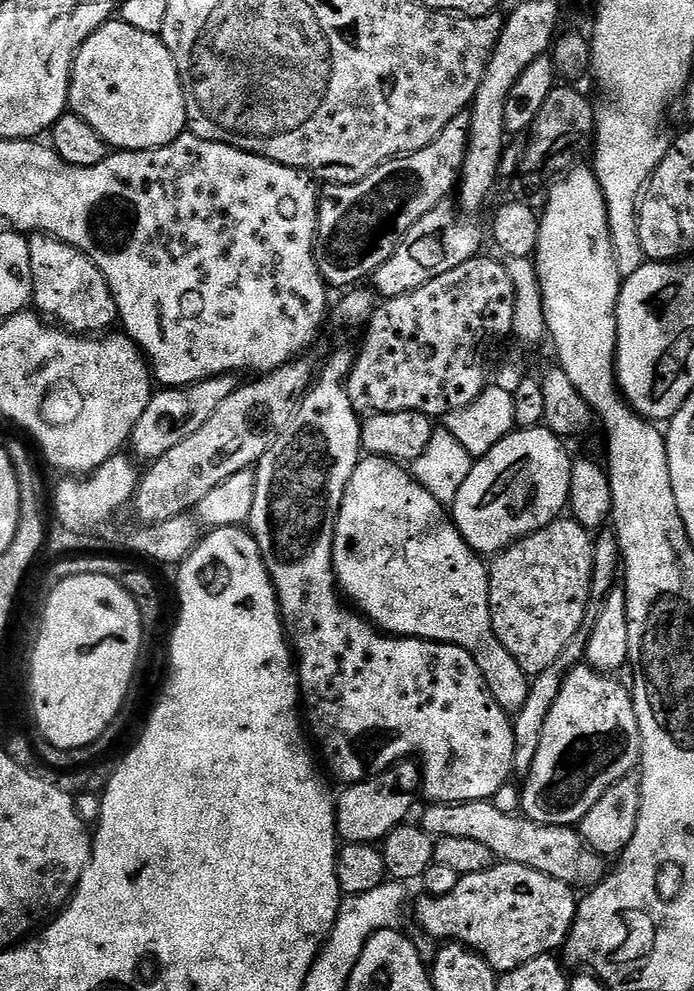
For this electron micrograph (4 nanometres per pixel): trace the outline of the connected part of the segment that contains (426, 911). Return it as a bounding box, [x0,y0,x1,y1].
[416,862,578,974]

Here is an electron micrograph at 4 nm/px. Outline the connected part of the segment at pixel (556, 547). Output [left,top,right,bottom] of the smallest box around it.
[488,518,593,678]

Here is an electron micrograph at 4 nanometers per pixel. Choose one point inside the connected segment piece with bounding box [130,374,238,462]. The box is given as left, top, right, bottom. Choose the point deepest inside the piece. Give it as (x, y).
(172, 414)

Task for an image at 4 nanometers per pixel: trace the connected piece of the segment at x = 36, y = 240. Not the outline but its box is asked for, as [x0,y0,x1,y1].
[28,234,117,334]

